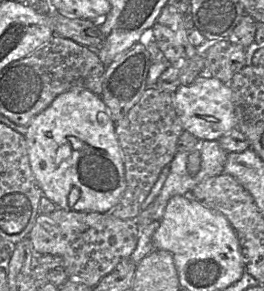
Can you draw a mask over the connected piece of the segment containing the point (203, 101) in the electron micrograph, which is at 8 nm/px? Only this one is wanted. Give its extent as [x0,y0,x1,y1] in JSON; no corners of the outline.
[173,73,237,141]

